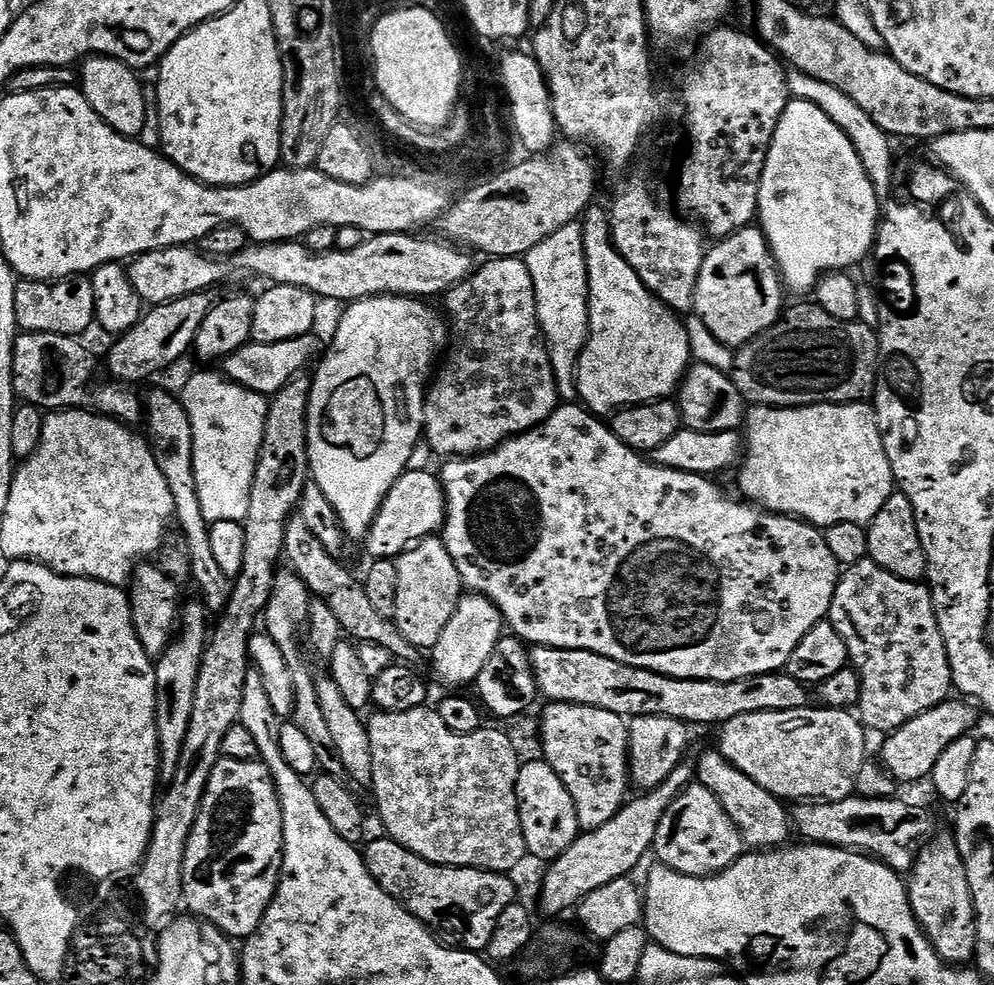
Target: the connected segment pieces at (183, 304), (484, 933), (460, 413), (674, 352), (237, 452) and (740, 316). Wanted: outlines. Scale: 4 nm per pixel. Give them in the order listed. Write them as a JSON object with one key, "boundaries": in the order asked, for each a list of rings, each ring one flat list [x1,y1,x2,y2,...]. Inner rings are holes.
{"boundaries":[[[211,291,186,294,182,298,174,298,165,304,149,307,140,321,111,341,112,349,108,352,108,372,113,381,125,386,136,386,139,380,148,380,159,372,164,372,175,360,189,355,194,338,198,334,198,326,210,314,214,303]],[[369,839,362,848,366,870,370,870,374,882,378,882,378,886,382,886,382,890,386,890,390,898,394,898,407,912,414,914,414,918,424,923,424,927,443,943,466,952,483,953,490,937,494,935,498,918,502,918,502,910,506,910,506,906,517,899,516,888,512,885,513,877,502,872,489,872,486,868,451,868,445,864,432,864,426,858,403,848,397,840,383,839]],[[519,256,488,258,484,262,461,284,449,289,442,300,450,321,450,343,443,357,444,365,442,360,424,398,424,436,426,444,428,440,429,446,443,458,491,452,521,432,537,428,558,407,556,376,548,357,548,342,540,329,534,282,527,263]],[[588,207,579,225,584,239,584,261,588,275,588,339,584,341,580,362,576,365,576,387,583,407,593,414,608,414,613,409,619,410,633,404,650,404,653,400,669,399,679,389,692,360,684,320,667,308,644,285,642,278,634,274,634,266,630,266,630,262,618,254,612,244,608,214,607,207]],[[196,372,184,384,182,403,194,430,194,482,198,482,198,502,202,502,202,514,209,522,243,522,246,510,250,510,250,486,262,450,269,397,260,396,241,384,233,384,216,372]],[[749,226,740,228,734,234,717,239,716,244,707,249,704,253,702,268,697,276,696,289,694,290,694,302,692,307,694,315,702,318,722,343,729,346,748,344,758,334,762,334,771,324,775,324,785,311,784,296,786,289,780,279,780,269,776,266,776,260,768,249,768,239,759,227]]]}

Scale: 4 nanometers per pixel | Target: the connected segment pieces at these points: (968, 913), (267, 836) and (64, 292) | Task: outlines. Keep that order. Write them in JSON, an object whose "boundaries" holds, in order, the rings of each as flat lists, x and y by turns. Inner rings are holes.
{"boundaries":[[[937,831,917,852,916,861,912,864,912,871,907,873,908,901,912,907,914,918,920,923,920,929,924,931,926,938,934,946,936,953,948,964,964,966,976,954,974,898,970,890,970,882,966,878,966,866,962,862,960,851,956,845,955,835,951,831,939,832]],[[222,758,214,766,210,782,206,782,198,822,194,822,194,830,186,846,186,862,182,862,183,907,191,915,213,924,229,938,246,938,258,930,270,902,276,897,283,861,282,806,270,770,259,759,238,762]],[[87,275,70,276,67,280,17,279,14,290,16,323,23,331,42,334,62,334,83,337,88,327,93,327,94,286]]]}

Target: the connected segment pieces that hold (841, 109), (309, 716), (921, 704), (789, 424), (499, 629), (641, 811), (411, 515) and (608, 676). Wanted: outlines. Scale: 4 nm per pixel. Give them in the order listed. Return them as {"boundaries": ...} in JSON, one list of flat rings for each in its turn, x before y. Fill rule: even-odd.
{"boundaries":[[[795,70,788,72,788,91,793,99,814,102,828,118,835,122,850,138,859,155,863,168,875,188,876,196,881,200,891,195,894,183,894,163,892,164,892,148,886,132,873,122,868,114,853,99,838,90,830,83,820,82]],[[286,568,279,571,272,587,270,602,264,611,264,618,266,618,265,631,271,640,277,643,278,648,282,650,282,656,286,659,287,666,290,667,291,677,294,678,291,723,296,724,298,730,302,730,302,734,306,734,306,738,310,741,314,750,317,769,323,775,347,781,346,766,342,766,342,757,338,755,326,718,322,718,322,705,319,704,318,694,316,693,317,679,306,668,300,648,300,640,302,644,302,633,308,620,311,599,311,592,292,569]],[[862,559,841,571,826,619,842,634,849,665,860,679,858,719,869,733,897,732,910,718,953,695,946,642,938,630,931,591,923,583,903,580]],[[857,402,854,404,808,404,805,408,773,408,771,406,752,406,747,409,746,419,742,424,742,459,740,468,740,492,743,499,761,507,766,512,779,512,782,516,794,516,798,520,806,520,823,530,838,522,854,522,867,525,882,510,886,498,894,491,894,481,890,470,890,458,886,458,886,450,882,442,880,427,876,421,876,410,871,403]],[[464,594,456,603,454,618,446,622,446,630,442,630,442,638,430,649,432,668,436,676,444,684,471,685,482,674,482,666,494,654,494,646,500,637,505,635,504,616,484,594]],[[682,762,656,788,641,791,637,800,629,799,620,812,606,822,606,826,598,826,592,832,581,831,570,850,547,865,548,873,540,888,541,906,548,912,575,909,580,901,598,890,598,886,606,886,606,882,614,882,632,874,643,862,644,855,653,851,654,834,658,834,658,822,662,822,662,814,693,780,693,765]],[[410,468,396,480,391,490,387,492,387,496,368,530,364,546,367,546,373,559,394,560,417,541,439,533,444,527,446,512,444,485,439,477,434,472]],[[536,646,531,649,530,659,536,687,545,701,594,706,598,710,610,710,610,714,625,718,665,716,683,720,689,726,722,726,730,722,730,718,738,718,738,714,802,710,810,704,809,685,798,682,798,678,789,676,784,670,754,674,750,678,738,678,734,682,714,682,663,676,657,672,642,670,638,666,614,662,614,658,606,658,602,654,586,650]]]}

